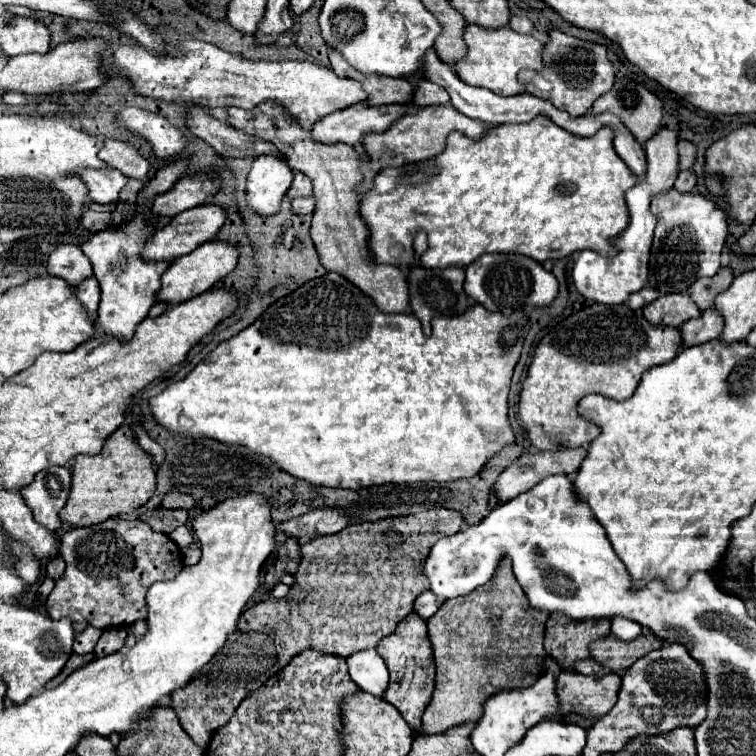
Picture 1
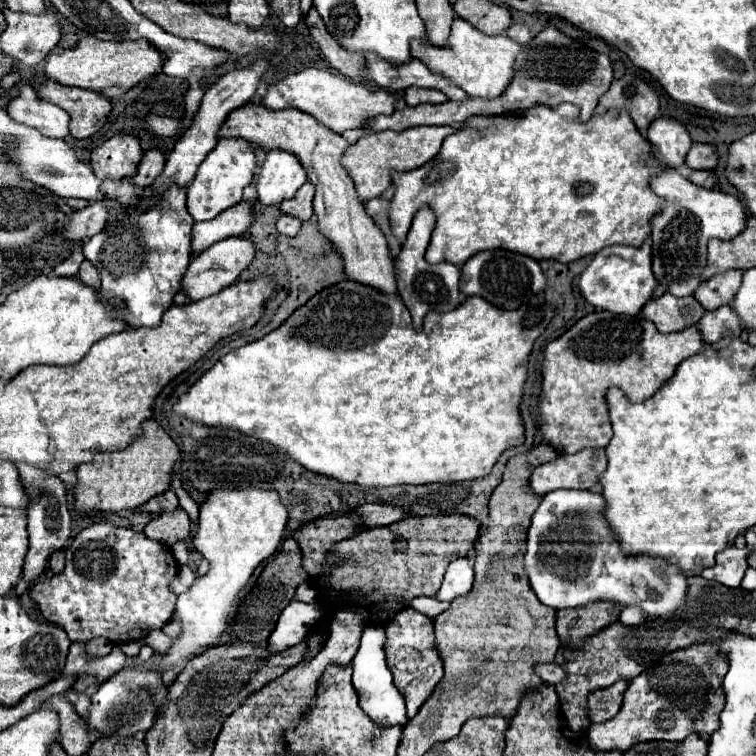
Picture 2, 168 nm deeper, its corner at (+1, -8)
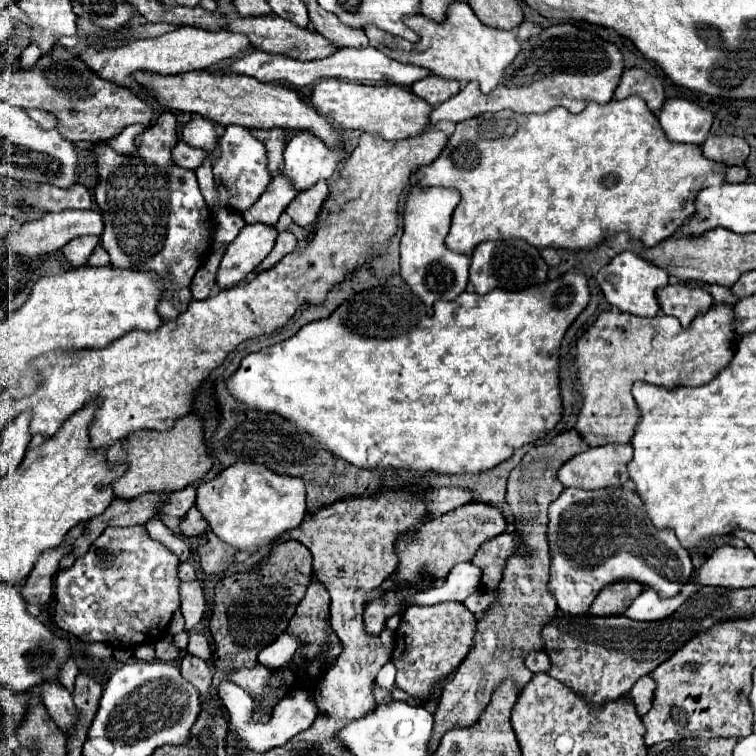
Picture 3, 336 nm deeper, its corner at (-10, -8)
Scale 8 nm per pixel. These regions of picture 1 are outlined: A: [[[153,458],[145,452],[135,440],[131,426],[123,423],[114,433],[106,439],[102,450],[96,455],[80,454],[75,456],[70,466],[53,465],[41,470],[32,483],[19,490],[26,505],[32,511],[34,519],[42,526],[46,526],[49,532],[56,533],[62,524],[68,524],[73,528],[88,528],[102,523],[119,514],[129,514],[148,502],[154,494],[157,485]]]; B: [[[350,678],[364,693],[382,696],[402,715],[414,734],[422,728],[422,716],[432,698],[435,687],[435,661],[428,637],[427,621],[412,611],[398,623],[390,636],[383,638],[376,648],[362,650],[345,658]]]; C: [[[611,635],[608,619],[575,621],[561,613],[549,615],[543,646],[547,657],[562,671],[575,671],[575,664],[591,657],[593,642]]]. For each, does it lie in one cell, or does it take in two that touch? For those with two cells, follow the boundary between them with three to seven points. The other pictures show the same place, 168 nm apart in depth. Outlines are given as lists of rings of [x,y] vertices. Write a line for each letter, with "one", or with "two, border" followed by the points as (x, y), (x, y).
A: two, border (70, 466), (69, 492), (65, 503), (58, 513), (62, 523)
B: two, border (375, 648), (388, 671), (387, 685), (381, 695)
C: one

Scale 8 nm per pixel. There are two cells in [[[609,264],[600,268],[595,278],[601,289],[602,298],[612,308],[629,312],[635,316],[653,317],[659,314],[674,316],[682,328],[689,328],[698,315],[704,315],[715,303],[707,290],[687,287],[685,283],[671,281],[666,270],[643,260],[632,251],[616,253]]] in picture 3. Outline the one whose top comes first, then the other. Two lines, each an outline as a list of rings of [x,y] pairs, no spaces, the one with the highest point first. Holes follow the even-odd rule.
[[[632,251],[616,253],[611,259],[609,264],[600,268],[600,271],[595,276],[597,284],[603,293],[602,298],[618,311],[629,312],[629,314],[641,317],[659,315],[660,307],[657,293],[671,281],[666,270],[643,260]]]
[[[670,281],[657,293],[660,314],[674,316],[682,328],[689,328],[698,315],[704,315],[715,303],[707,290],[687,287],[685,283]]]

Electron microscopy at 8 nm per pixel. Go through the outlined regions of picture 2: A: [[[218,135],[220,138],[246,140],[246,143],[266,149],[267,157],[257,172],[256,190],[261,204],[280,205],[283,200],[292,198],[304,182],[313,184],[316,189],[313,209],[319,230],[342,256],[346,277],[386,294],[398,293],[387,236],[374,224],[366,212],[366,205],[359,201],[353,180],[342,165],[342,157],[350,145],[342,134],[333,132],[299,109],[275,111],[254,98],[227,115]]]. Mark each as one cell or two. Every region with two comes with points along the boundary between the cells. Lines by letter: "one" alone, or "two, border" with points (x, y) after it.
A: two, border (266, 151), (274, 149), (288, 150), (305, 170), (308, 181)

